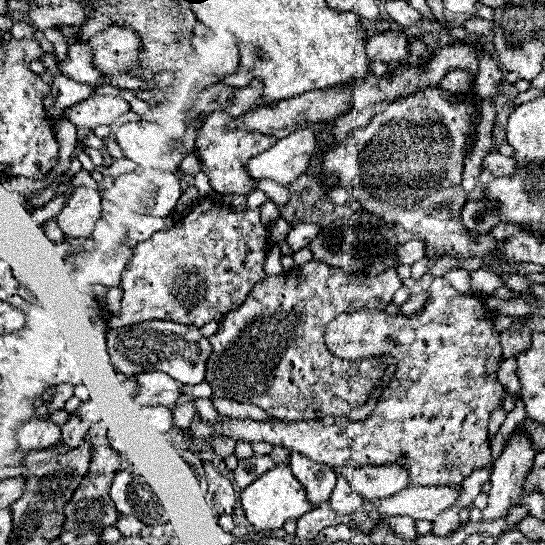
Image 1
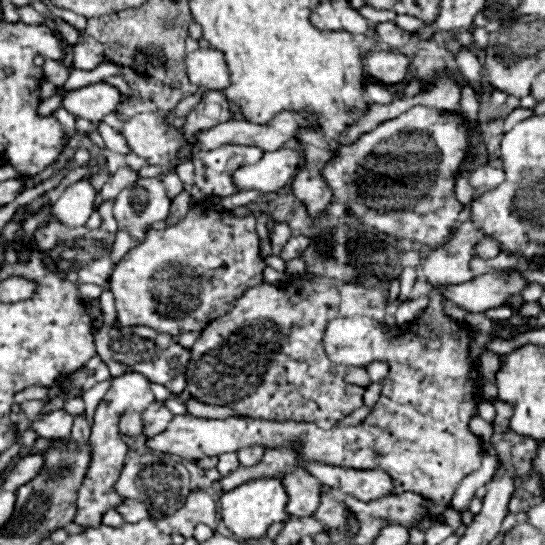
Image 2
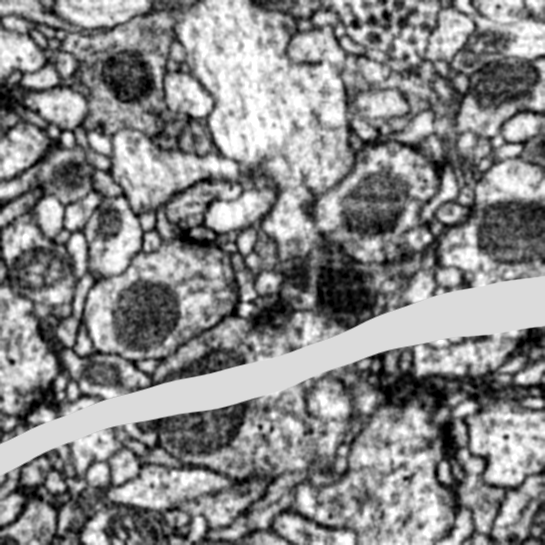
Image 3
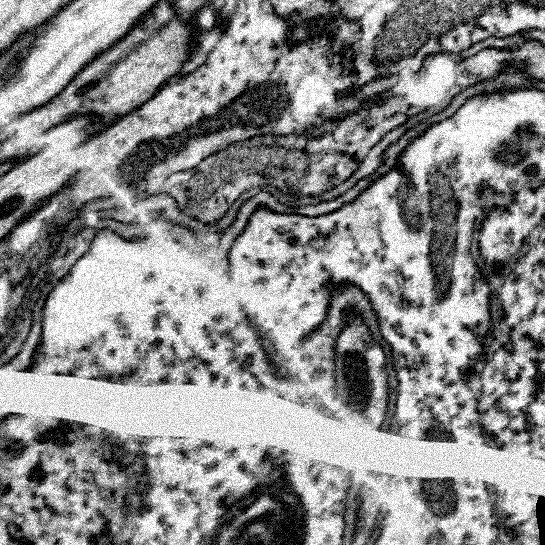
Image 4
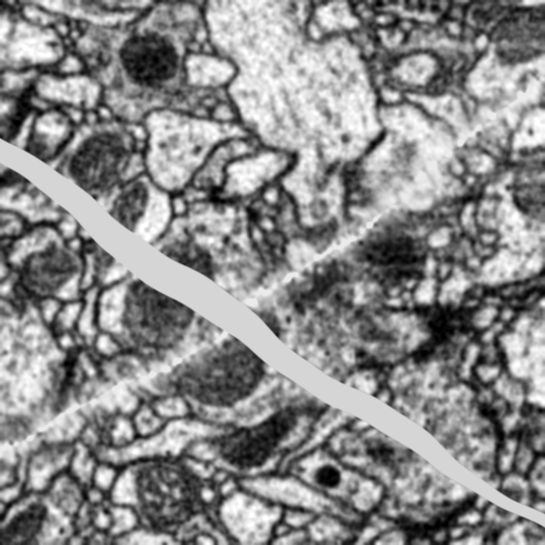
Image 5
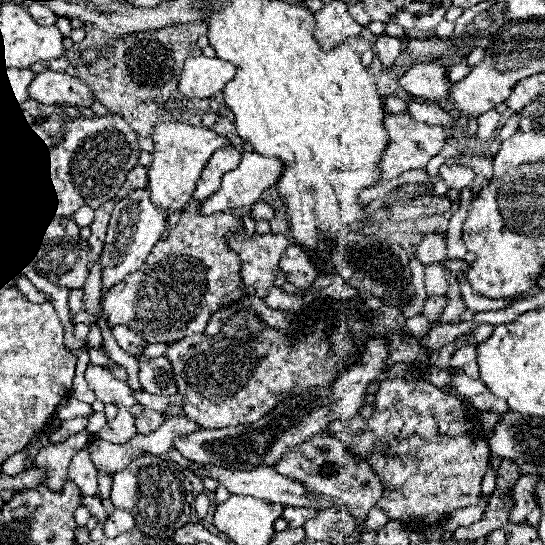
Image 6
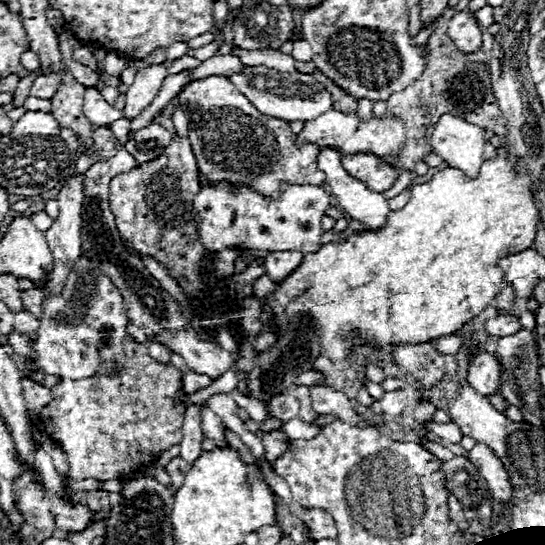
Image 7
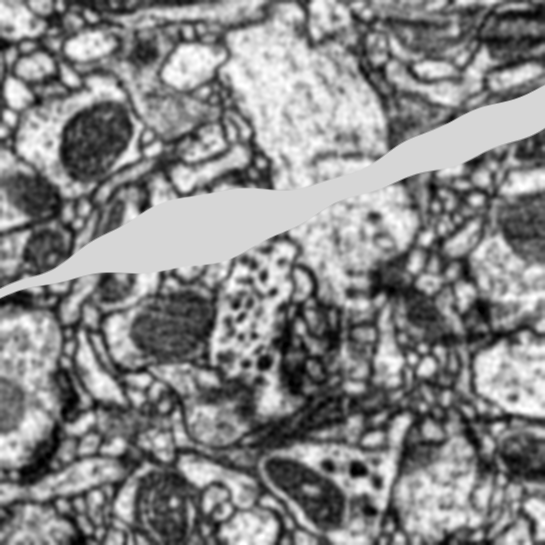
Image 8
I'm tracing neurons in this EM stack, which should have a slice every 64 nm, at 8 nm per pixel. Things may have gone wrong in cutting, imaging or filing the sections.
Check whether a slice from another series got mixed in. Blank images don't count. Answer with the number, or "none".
4

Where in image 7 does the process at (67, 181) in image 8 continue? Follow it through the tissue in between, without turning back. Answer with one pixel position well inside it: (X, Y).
(359, 37)

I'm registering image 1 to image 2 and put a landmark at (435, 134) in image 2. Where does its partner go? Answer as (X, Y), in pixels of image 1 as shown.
(441, 119)

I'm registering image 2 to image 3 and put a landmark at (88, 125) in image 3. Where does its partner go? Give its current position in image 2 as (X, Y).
(112, 113)

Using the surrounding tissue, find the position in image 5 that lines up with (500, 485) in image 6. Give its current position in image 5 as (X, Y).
(510, 476)

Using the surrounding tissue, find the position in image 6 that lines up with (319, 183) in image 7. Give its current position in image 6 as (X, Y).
(220, 221)

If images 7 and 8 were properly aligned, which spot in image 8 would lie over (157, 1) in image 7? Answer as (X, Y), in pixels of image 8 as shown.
(19, 360)

